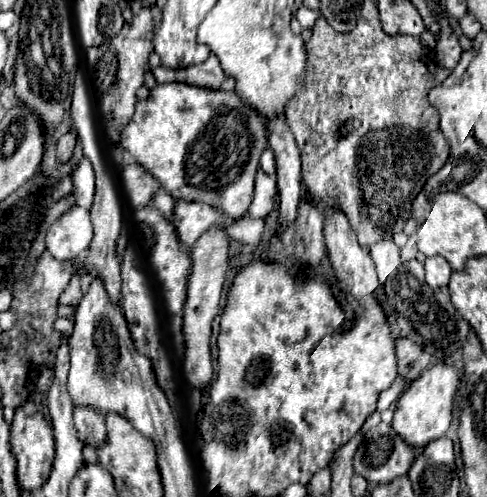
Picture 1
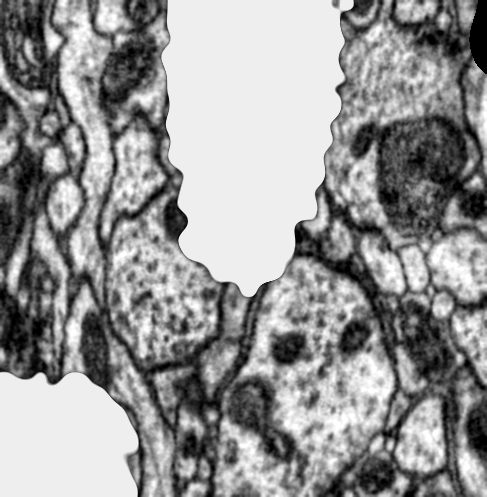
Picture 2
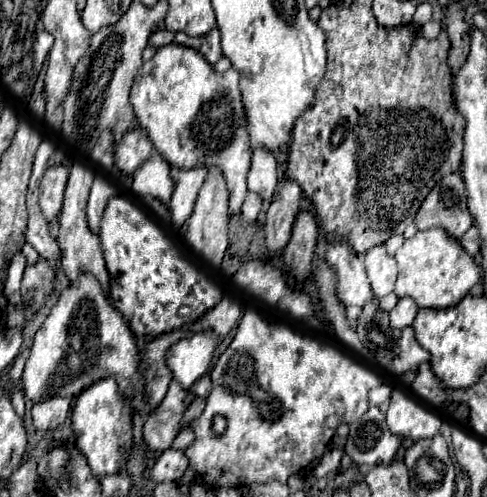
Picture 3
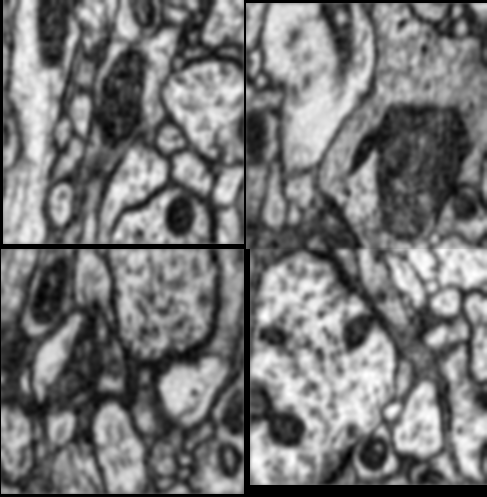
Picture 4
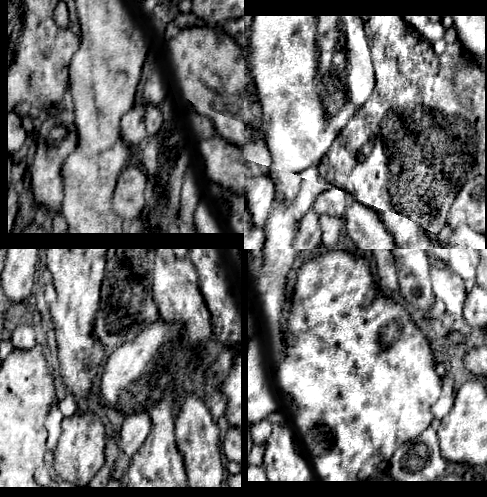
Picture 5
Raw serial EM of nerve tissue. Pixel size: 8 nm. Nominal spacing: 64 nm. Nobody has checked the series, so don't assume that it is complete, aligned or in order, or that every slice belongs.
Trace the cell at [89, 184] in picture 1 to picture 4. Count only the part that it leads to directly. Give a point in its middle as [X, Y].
[81, 112]

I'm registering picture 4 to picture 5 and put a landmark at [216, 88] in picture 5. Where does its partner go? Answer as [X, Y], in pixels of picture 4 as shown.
[220, 113]

